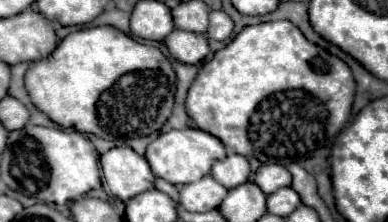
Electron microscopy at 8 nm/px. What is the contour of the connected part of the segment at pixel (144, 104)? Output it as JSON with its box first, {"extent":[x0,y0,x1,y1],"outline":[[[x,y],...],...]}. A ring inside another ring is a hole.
{"extent":[25,25,175,139],"outline":[[[103,25],[69,33],[45,61],[37,61],[27,69],[25,87],[29,89],[33,105],[63,129],[101,139],[131,139],[159,131],[169,119],[175,97],[175,71],[157,47],[143,45],[123,31]]]}

